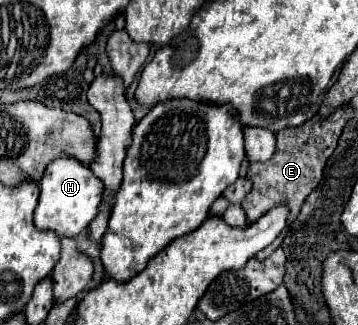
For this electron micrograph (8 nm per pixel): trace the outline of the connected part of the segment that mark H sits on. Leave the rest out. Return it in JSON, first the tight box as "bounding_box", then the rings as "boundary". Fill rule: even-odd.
{"bounding_box":[35,158,101,238],"boundary":[[[57,158],[53,160],[47,170],[43,180],[39,182],[39,204],[35,208],[35,226],[39,230],[51,230],[59,238],[75,238],[79,232],[83,232],[89,222],[97,216],[99,212],[99,202],[101,202],[101,182],[93,176],[93,172],[83,166],[81,162],[73,158]]]}

